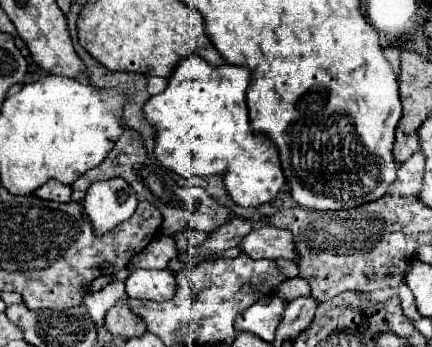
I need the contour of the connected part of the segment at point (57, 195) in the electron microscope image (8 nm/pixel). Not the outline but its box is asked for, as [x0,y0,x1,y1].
[35,180,71,202]

